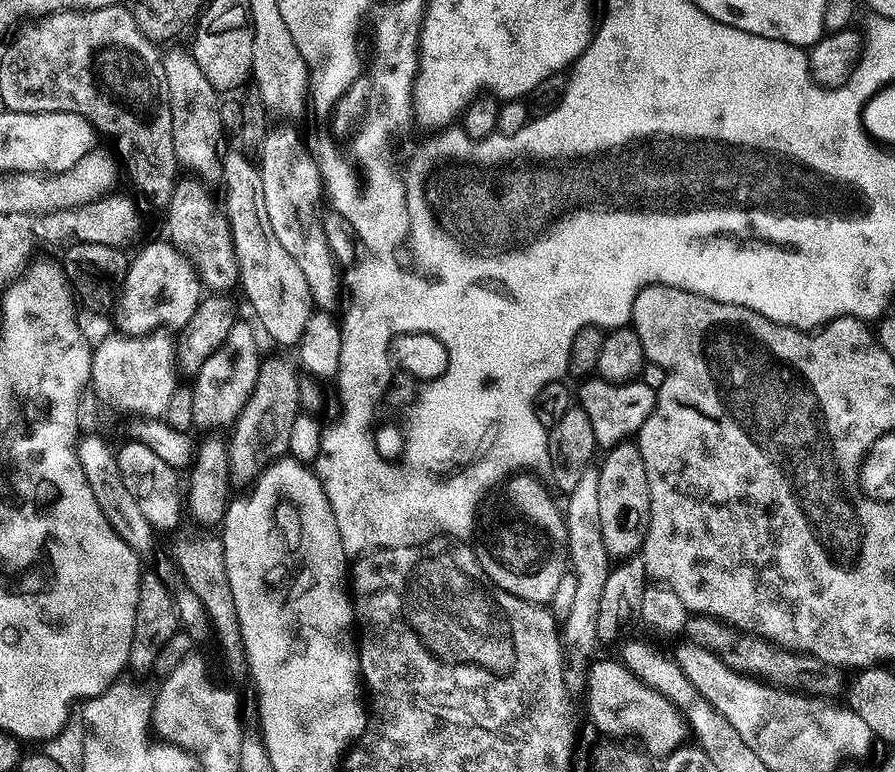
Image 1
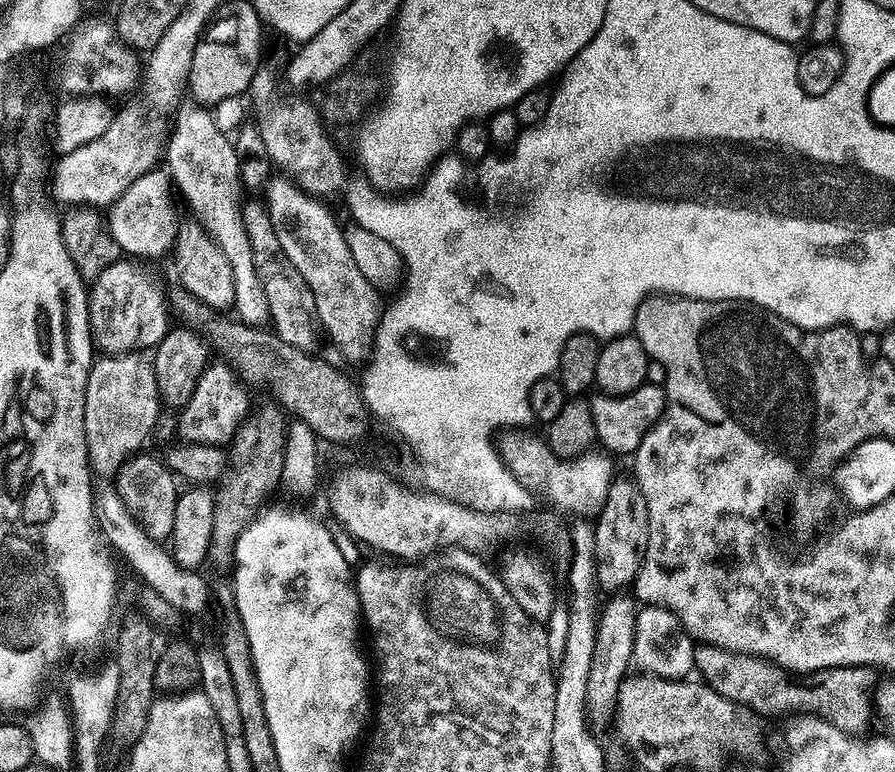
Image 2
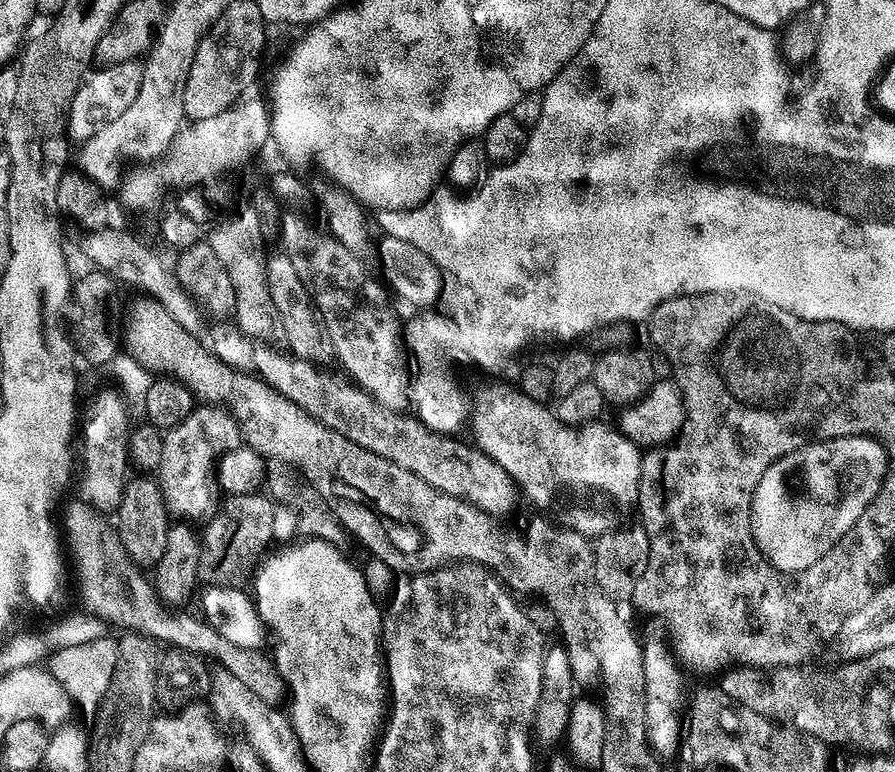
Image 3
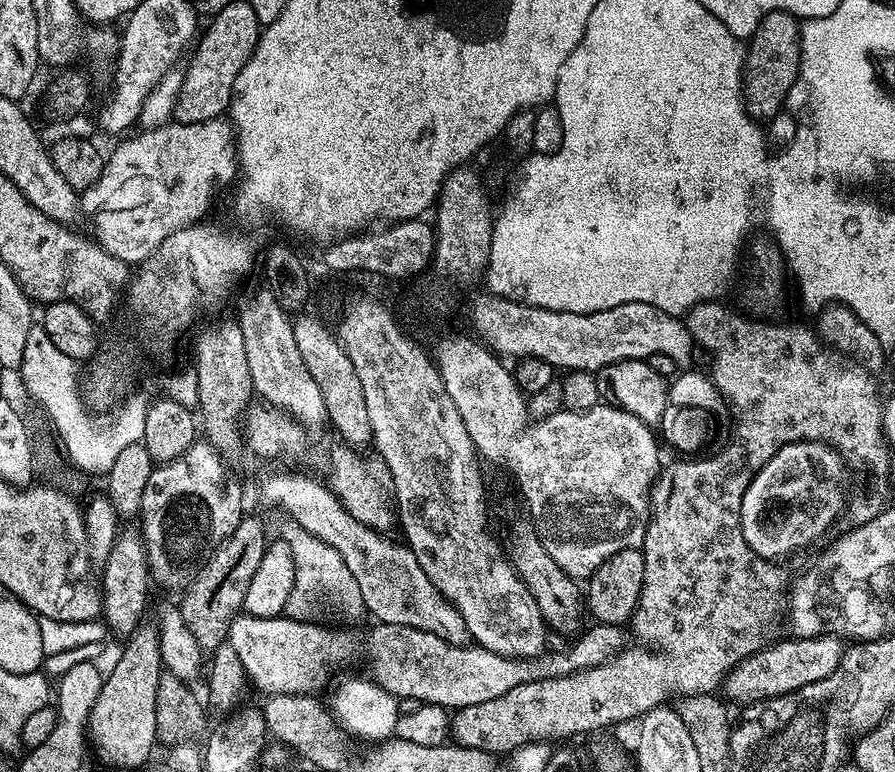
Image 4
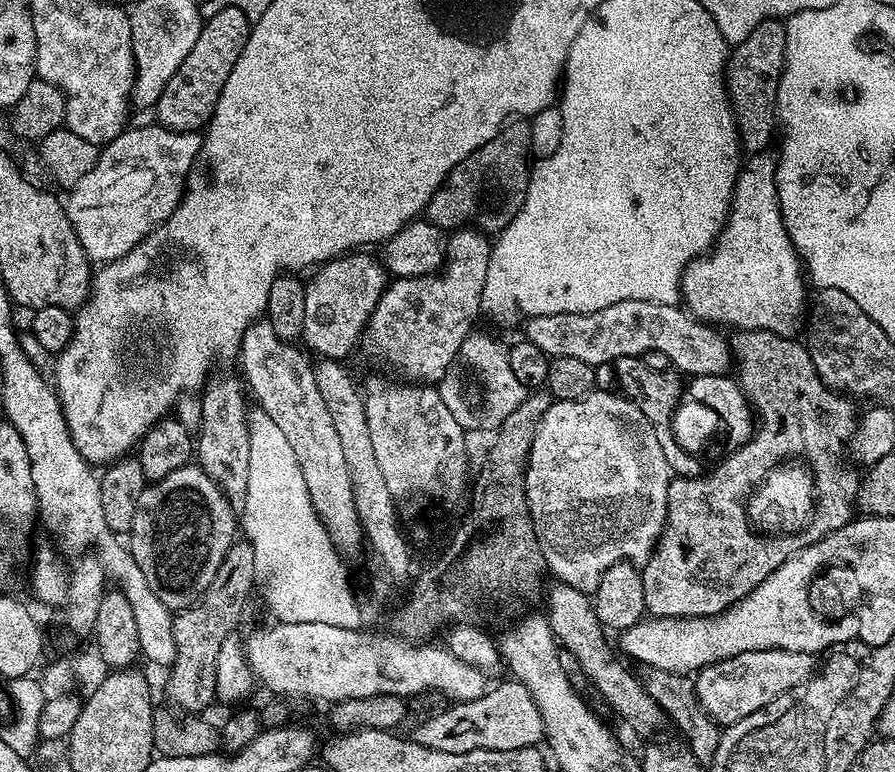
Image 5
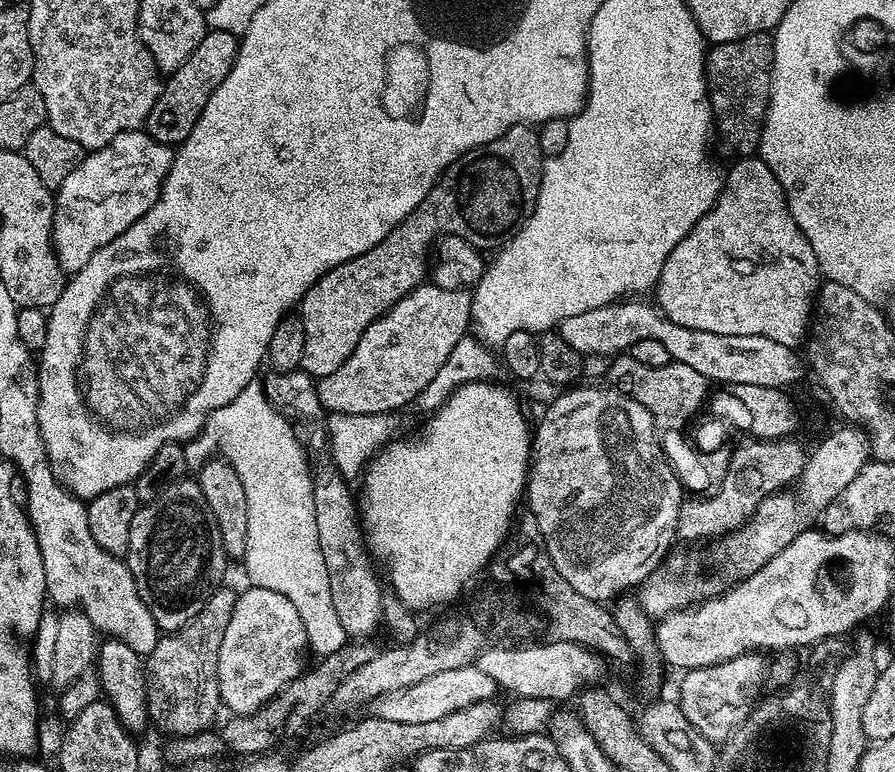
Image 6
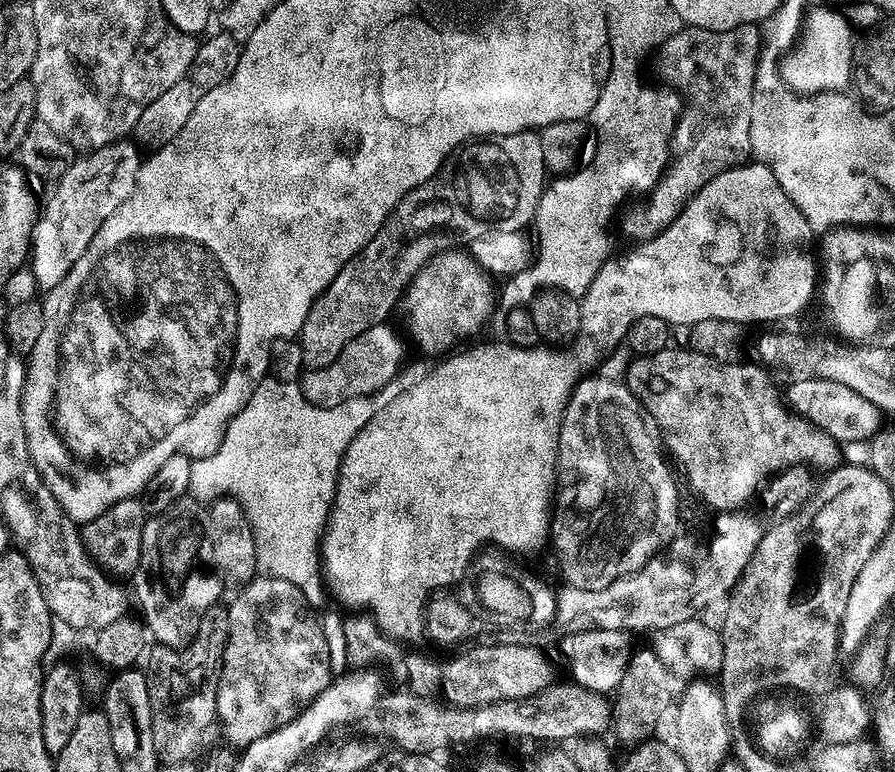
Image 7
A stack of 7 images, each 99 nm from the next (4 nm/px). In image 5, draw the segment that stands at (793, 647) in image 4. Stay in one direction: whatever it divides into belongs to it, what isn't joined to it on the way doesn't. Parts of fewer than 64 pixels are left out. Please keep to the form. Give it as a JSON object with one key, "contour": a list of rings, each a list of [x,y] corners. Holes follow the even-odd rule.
{"contour":[[[747,651],[701,668],[695,675],[694,689],[705,712],[719,725],[727,726],[769,705],[786,690],[804,684],[815,673],[814,660],[811,653],[802,651]]]}

